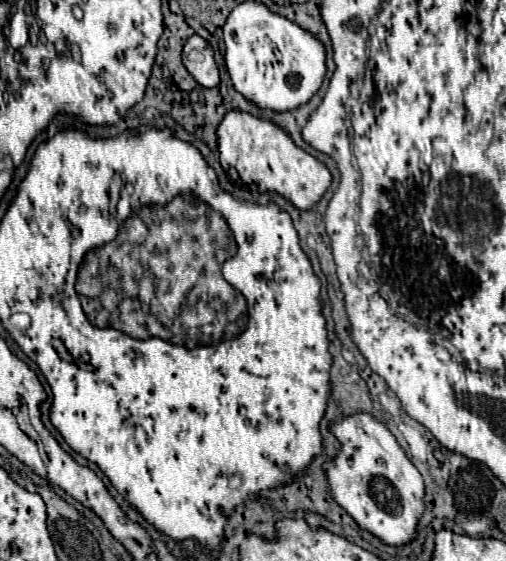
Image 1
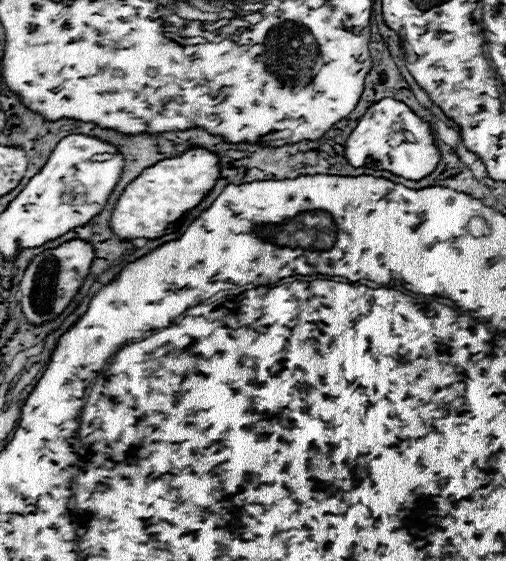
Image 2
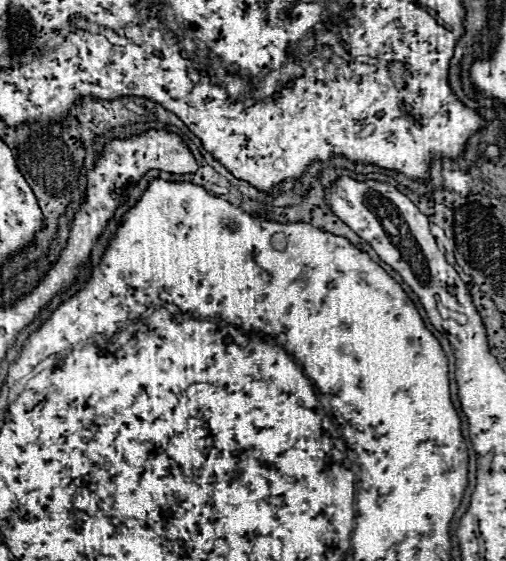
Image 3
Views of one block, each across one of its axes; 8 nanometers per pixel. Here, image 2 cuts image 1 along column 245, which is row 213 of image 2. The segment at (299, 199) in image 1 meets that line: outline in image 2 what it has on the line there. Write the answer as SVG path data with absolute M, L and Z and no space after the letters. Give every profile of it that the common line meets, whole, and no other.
M192 146L180 156L160 160L154 166L142 170L142 174L134 178L120 194L118 204L110 218L110 228L120 240L160 238L164 234L176 232L174 222L186 210L196 208L214 188L218 178L220 178L220 158L206 148Z

